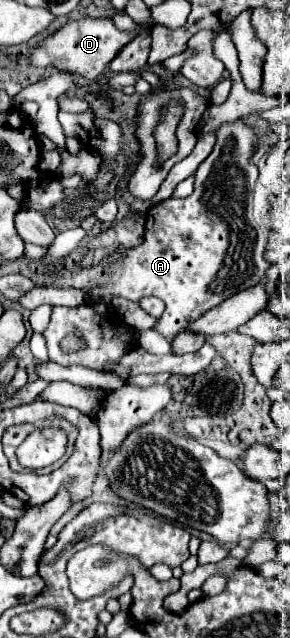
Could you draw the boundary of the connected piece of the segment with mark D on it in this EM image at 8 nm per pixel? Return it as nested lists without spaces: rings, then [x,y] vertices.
[[[81,19],[81,21],[71,21],[57,33],[49,35],[39,43],[35,53],[29,57],[33,67],[47,67],[47,65],[57,65],[61,71],[71,71],[79,77],[85,79],[95,79],[97,75],[103,73],[103,69],[109,65],[109,61],[119,53],[123,45],[127,45],[145,25],[141,25],[133,33],[123,33],[119,31],[111,19]]]

